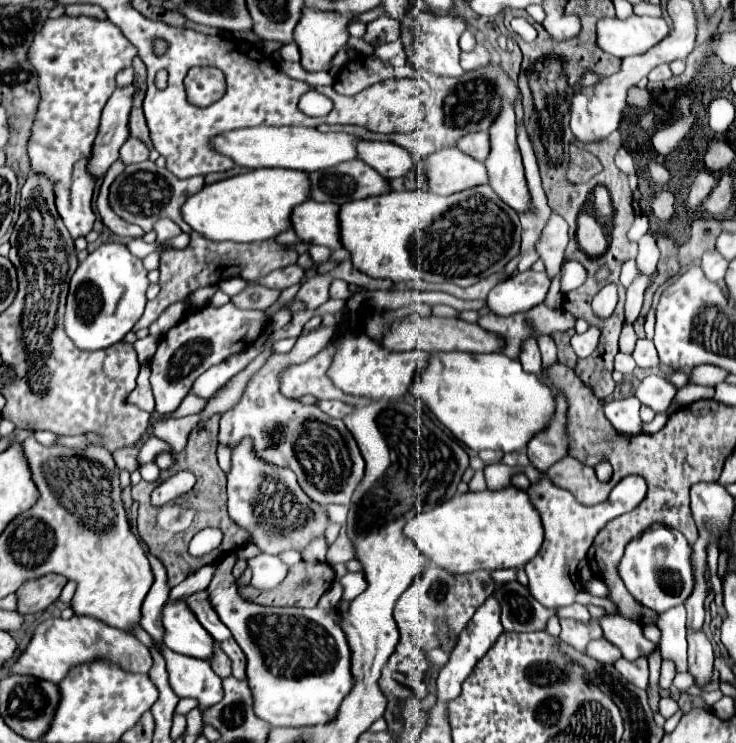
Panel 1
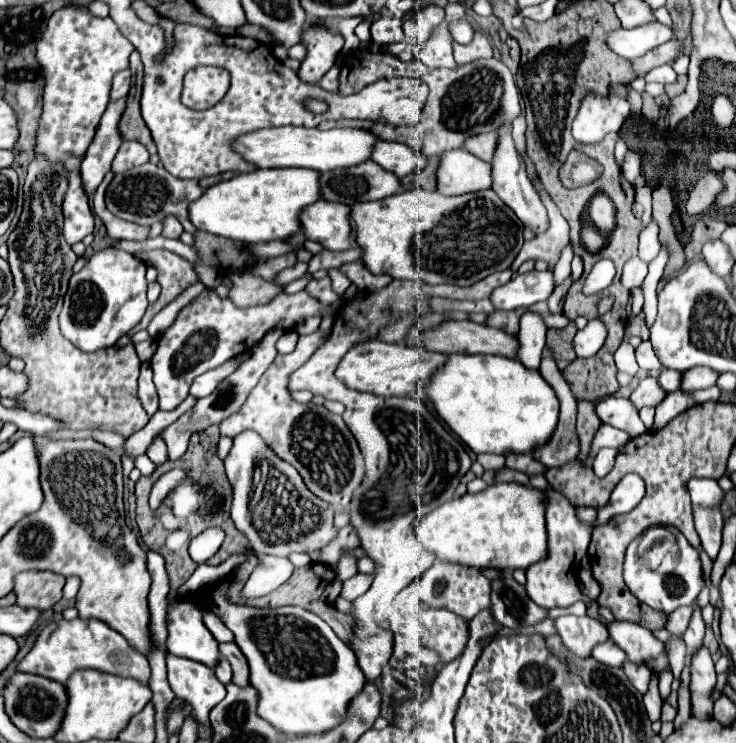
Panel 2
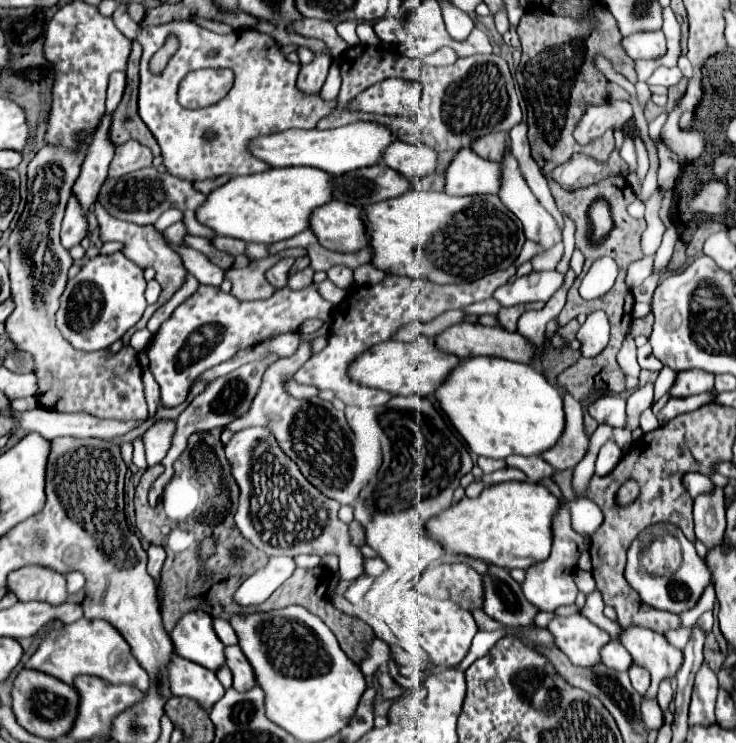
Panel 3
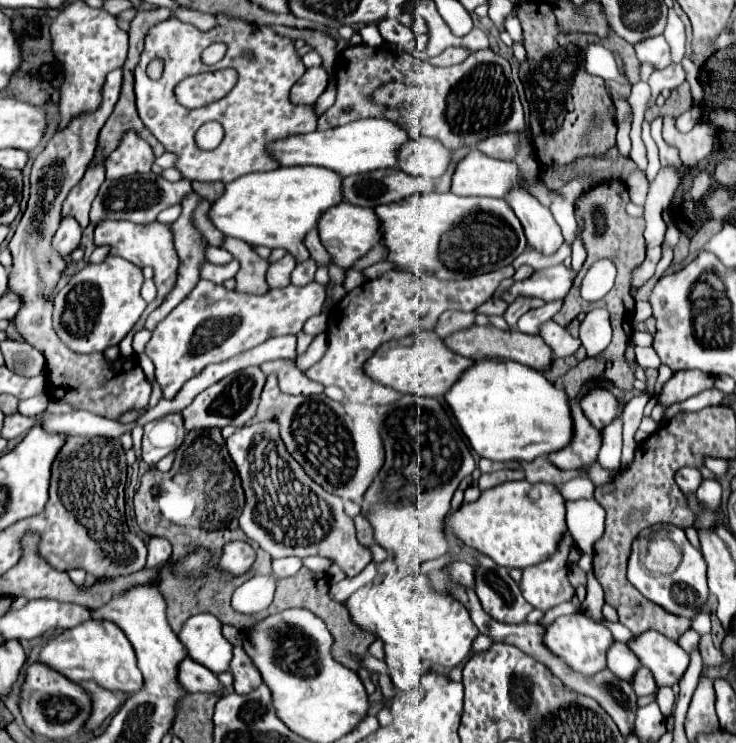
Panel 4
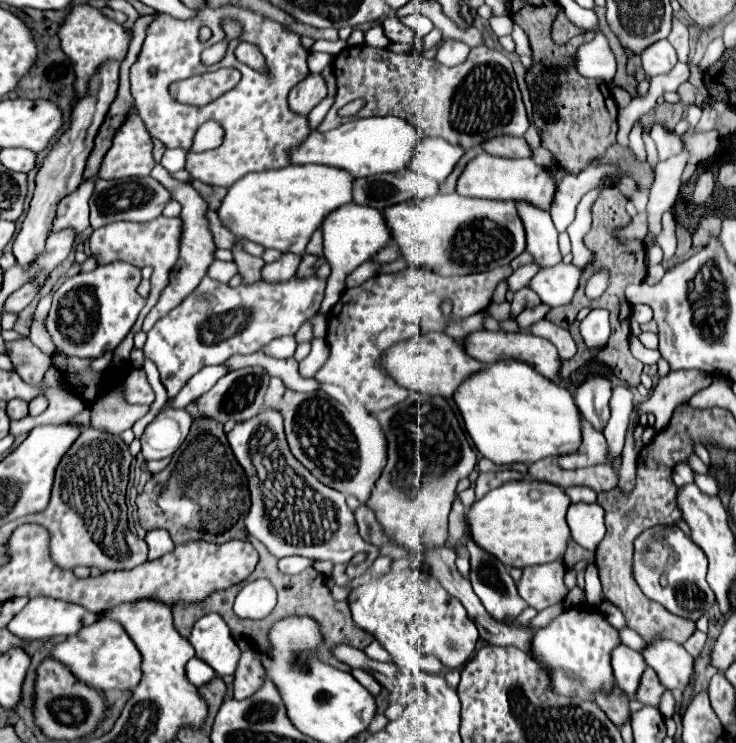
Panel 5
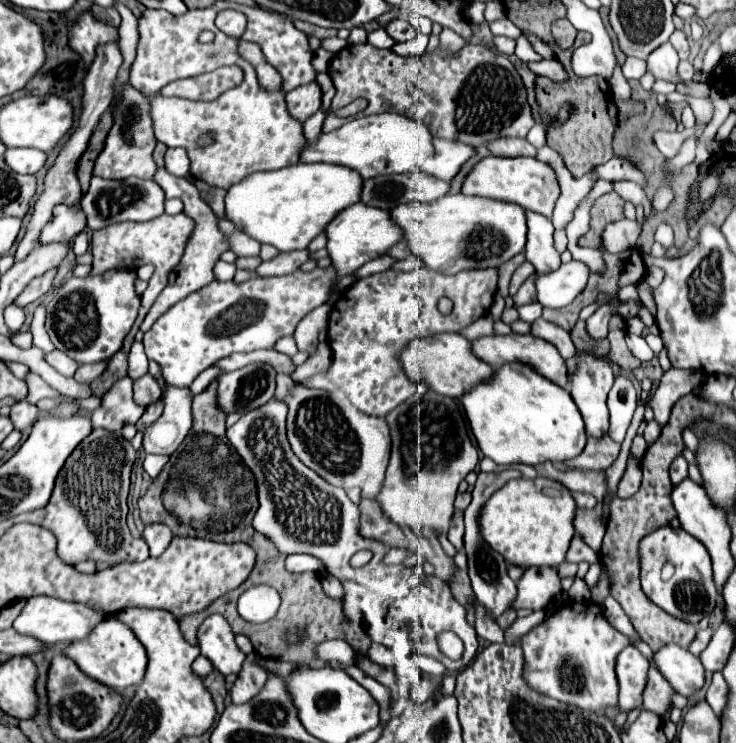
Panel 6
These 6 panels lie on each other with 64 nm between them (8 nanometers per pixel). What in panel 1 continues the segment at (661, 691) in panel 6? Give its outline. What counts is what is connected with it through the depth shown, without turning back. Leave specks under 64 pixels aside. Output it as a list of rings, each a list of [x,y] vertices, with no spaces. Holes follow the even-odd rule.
[[[620,658],[618,662],[614,662],[614,668],[628,680],[632,682],[634,686],[646,690],[646,684],[648,684],[648,662],[646,658],[638,658],[634,662],[626,660],[626,658]]]

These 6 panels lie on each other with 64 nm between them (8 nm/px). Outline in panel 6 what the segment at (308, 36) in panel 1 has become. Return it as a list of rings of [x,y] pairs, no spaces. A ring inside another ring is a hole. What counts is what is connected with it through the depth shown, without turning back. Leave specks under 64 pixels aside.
[[[310,82],[306,86],[298,86],[296,90],[286,94],[288,112],[298,122],[306,122],[314,112],[318,112],[320,96],[322,96],[322,92],[320,92],[320,86],[316,82]]]

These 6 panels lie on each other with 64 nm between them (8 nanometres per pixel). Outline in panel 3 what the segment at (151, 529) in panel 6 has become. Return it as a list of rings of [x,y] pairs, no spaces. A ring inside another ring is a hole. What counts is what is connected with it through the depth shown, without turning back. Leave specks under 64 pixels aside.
[[[150,546],[148,548],[148,574],[158,582],[158,578],[160,578],[160,568],[162,568],[162,564],[164,564],[164,560],[166,560],[166,550],[162,548],[162,546]]]

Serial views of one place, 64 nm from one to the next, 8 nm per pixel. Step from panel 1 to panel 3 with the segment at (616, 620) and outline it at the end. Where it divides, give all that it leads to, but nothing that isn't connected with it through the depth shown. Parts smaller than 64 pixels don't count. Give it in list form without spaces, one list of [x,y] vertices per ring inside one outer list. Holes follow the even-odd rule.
[[[626,628],[620,636],[622,646],[632,654],[634,664],[646,668],[652,674],[652,684],[644,698],[656,698],[658,684],[666,678],[674,678],[682,666],[684,654],[674,648],[664,634],[648,628]]]

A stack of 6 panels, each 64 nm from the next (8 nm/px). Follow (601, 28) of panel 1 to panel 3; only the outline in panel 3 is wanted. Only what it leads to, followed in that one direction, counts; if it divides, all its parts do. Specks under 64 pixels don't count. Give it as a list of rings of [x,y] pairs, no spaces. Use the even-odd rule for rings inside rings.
[[[638,32],[622,40],[624,50],[634,60],[658,60],[666,54],[666,38],[660,32]]]

